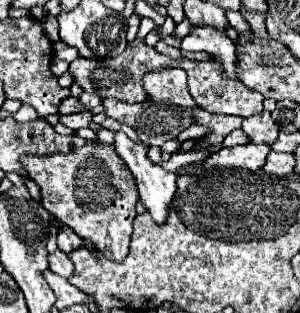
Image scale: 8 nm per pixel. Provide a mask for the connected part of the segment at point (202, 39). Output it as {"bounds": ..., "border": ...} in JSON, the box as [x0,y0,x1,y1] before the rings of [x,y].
{"bounds":[181,26,235,78],"border":[[[197,26],[189,36],[181,42],[183,52],[203,52],[213,56],[223,64],[229,78],[235,78],[235,44],[227,34],[217,34],[217,30],[209,30],[209,26]]]}

